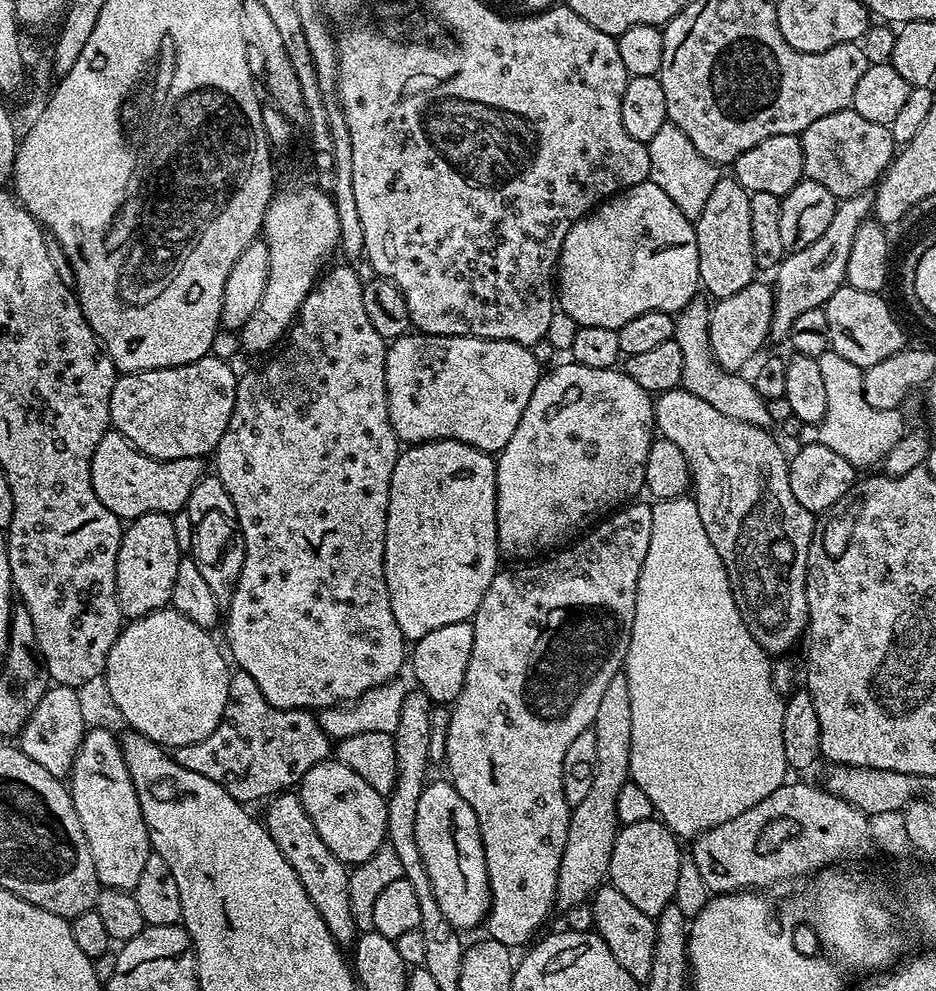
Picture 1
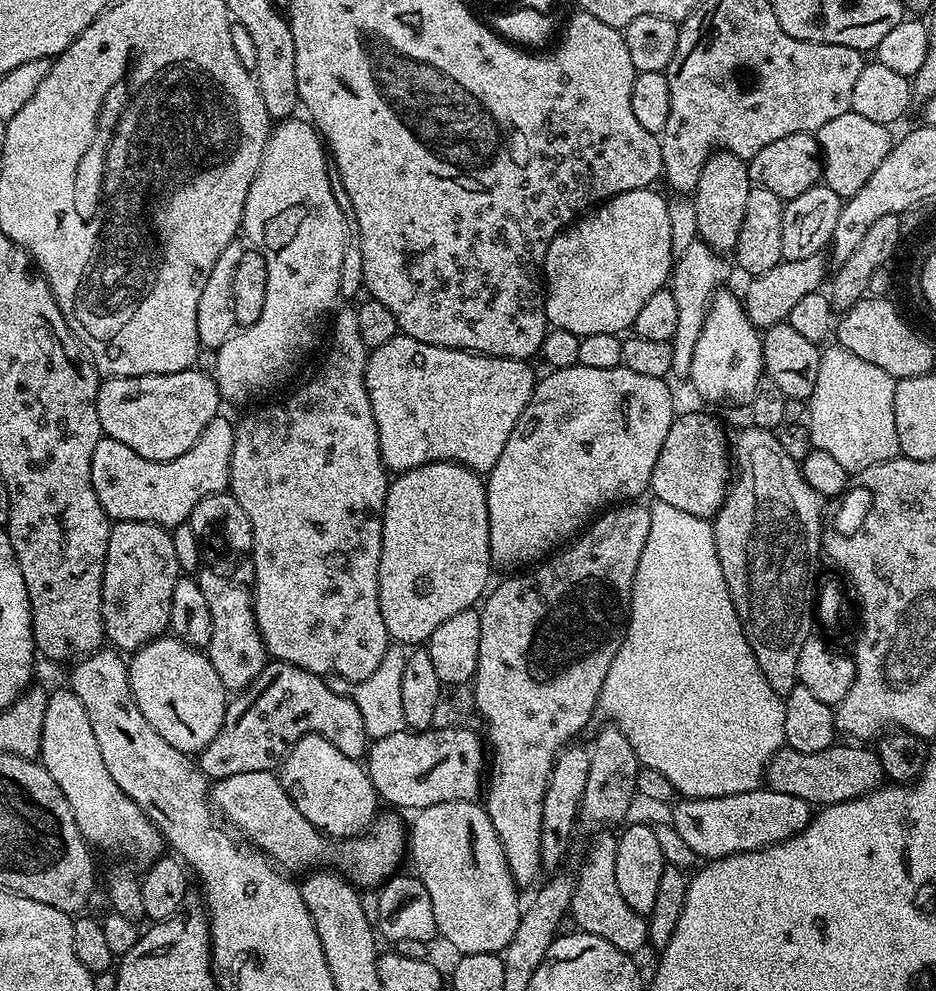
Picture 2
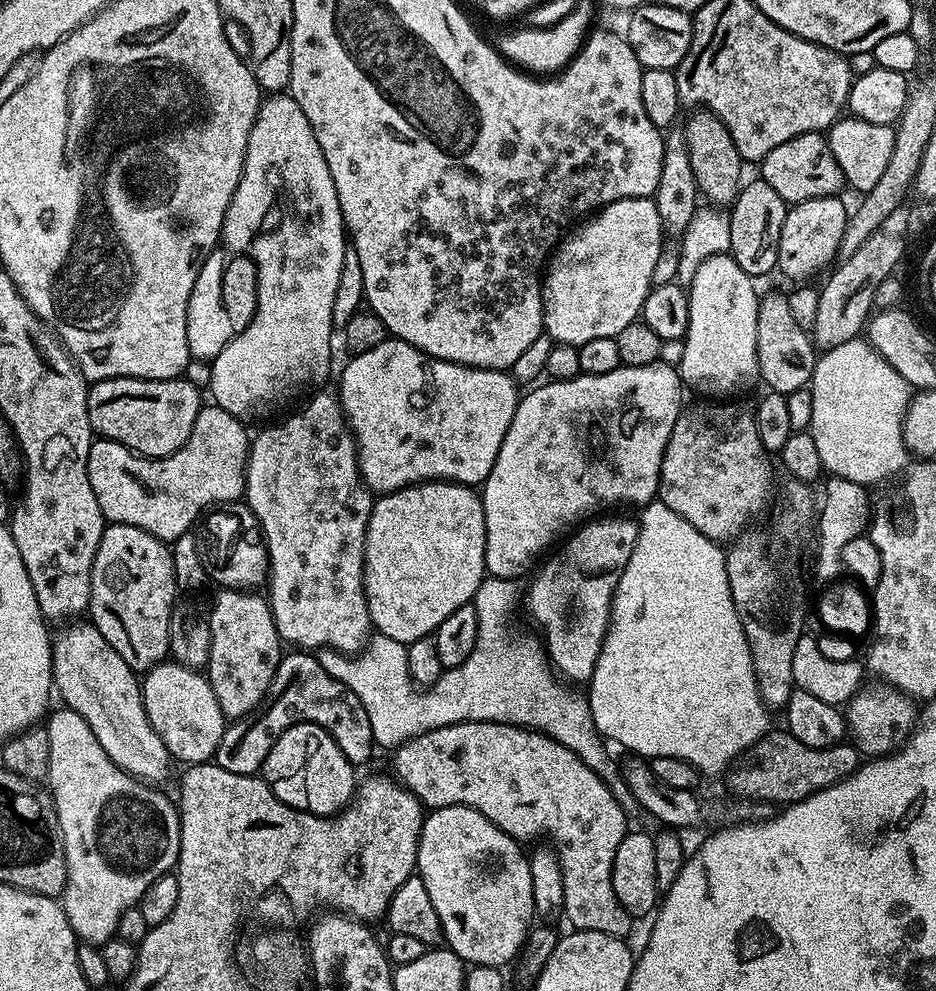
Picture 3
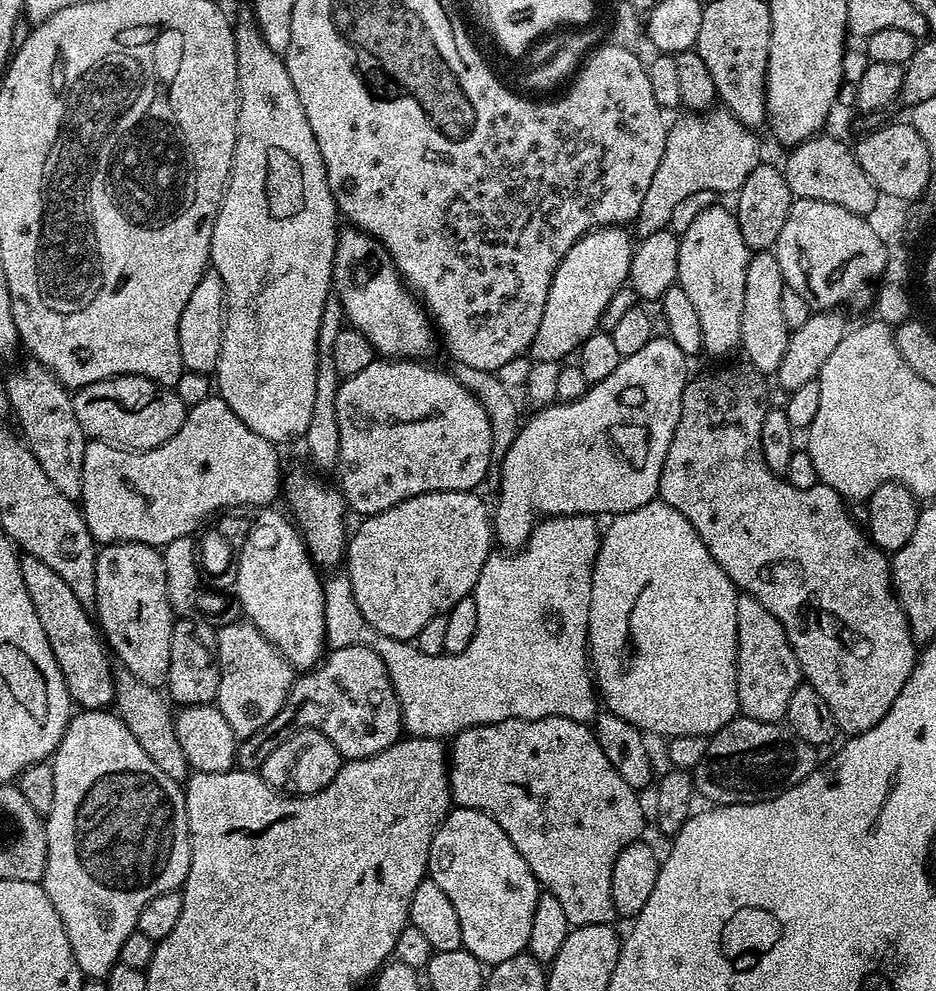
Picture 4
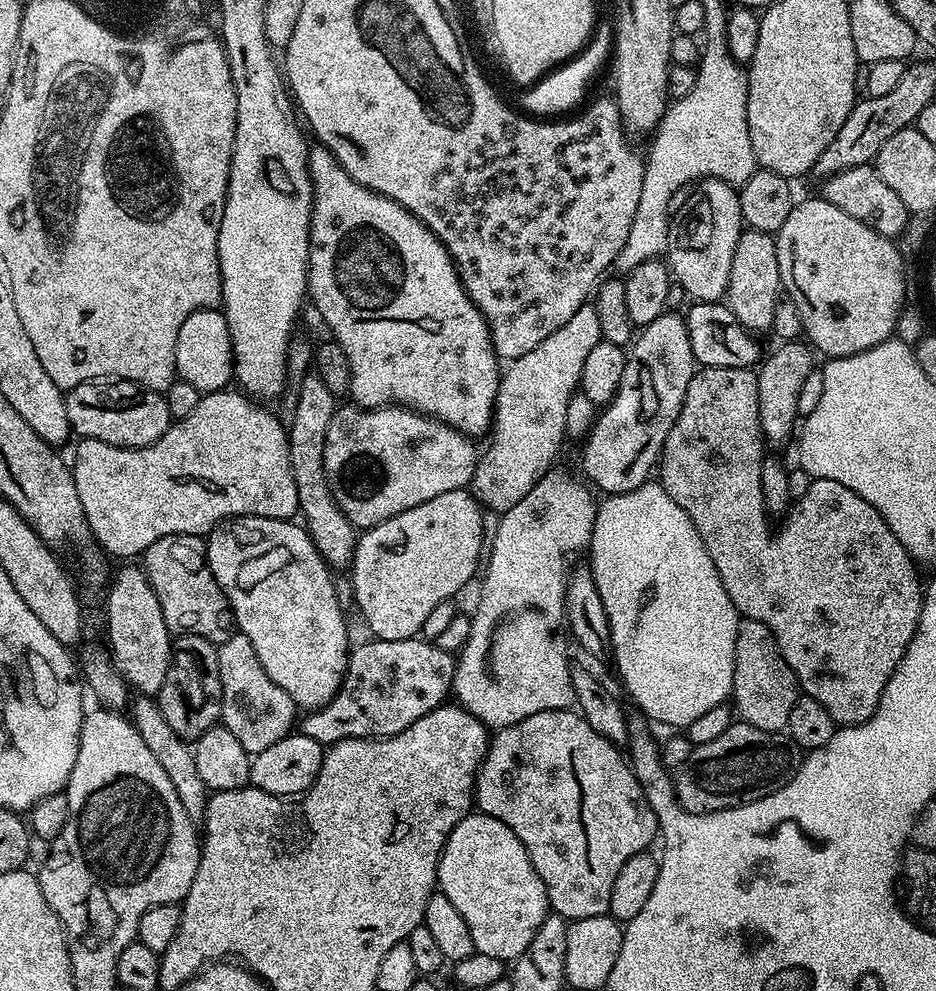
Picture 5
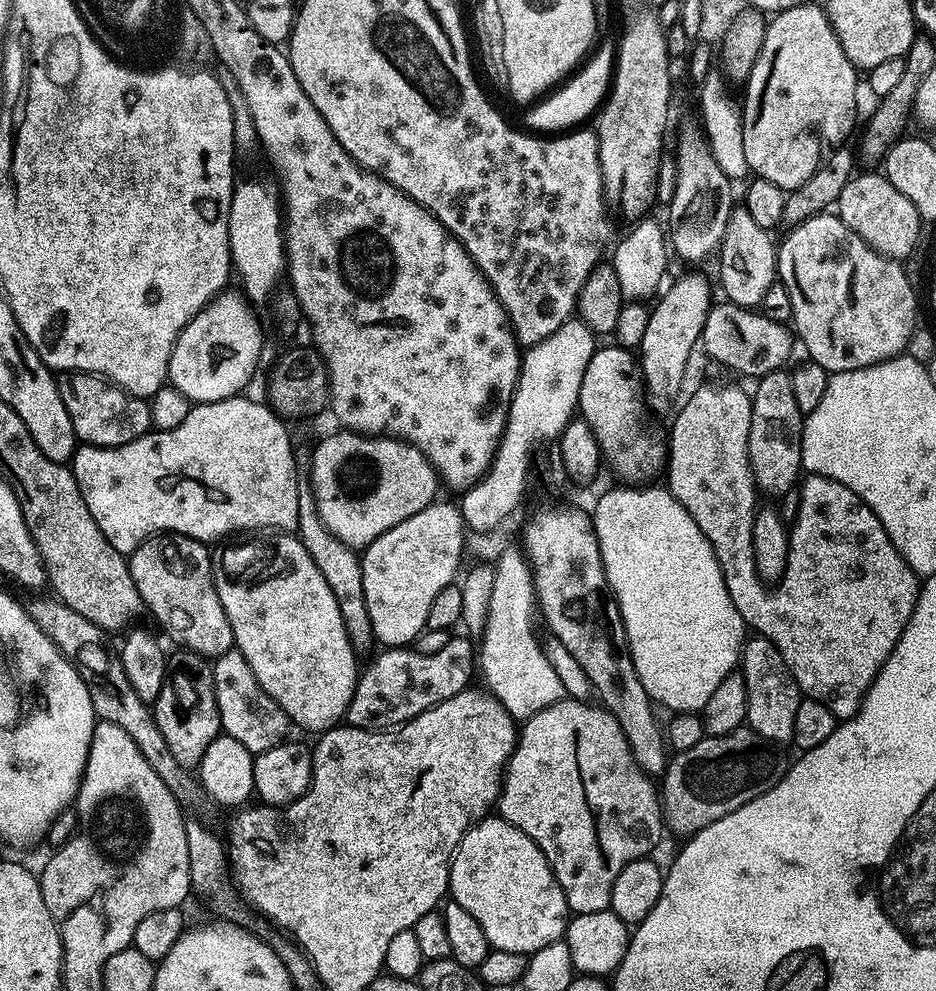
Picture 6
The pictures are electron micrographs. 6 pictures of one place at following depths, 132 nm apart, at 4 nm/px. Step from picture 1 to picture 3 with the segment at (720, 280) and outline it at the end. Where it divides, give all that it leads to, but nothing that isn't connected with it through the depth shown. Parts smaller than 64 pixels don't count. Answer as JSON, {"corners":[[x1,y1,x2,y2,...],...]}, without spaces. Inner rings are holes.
{"corners":[[701,110,696,112,684,124,682,139,688,157,690,158,690,170,694,170,696,187,699,195,704,196,705,201,716,206,728,206,736,199,738,189,741,187,740,164,742,165,742,154,730,134,727,123,715,116,712,111]]}

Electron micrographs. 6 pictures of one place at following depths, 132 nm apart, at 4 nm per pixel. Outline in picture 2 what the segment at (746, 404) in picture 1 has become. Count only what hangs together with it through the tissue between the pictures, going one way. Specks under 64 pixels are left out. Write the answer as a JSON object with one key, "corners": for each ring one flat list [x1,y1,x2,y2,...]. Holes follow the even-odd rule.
{"corners":[[699,238,687,249,686,254,674,260,670,290,674,294,674,303,678,306,678,327,674,329,674,338,670,342,674,354,671,371,673,377,687,378,690,374,690,362,694,362,694,348,706,322,708,305,723,285,720,283,728,276,728,266,724,260,721,253]]}

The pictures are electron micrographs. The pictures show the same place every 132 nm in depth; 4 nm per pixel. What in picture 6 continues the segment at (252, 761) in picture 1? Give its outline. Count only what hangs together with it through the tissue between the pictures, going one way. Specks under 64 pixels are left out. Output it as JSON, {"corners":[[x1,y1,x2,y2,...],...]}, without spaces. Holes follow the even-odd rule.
{"corners":[[449,635,446,646,442,650,434,650,434,654,424,654,411,647,390,648,381,651,381,656,369,666,366,672,361,671,356,681,356,689,348,707,347,723,353,728,370,728,373,730,395,730,402,724,413,720,418,714,454,698,469,687,472,680,472,668,478,664,478,648,464,636]]}

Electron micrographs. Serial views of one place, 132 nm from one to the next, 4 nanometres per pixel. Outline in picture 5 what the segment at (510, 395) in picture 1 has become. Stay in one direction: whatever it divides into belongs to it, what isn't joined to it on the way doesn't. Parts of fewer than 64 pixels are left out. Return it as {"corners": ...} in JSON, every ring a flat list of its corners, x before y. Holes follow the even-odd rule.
{"corners":[[355,406,337,407,334,418,330,418,330,430,326,430,326,450,324,451,324,465,326,466,326,478,330,482,330,490,346,518,358,530,367,530,410,510,414,506,422,506,422,502,430,502,430,498,438,498,438,494,446,494,450,490,459,488,467,489,472,483,472,475,478,461,478,450,471,439,459,432,457,428,452,428,441,420,433,420,431,416,413,412,410,408,399,406,389,406,387,408,358,408]]}

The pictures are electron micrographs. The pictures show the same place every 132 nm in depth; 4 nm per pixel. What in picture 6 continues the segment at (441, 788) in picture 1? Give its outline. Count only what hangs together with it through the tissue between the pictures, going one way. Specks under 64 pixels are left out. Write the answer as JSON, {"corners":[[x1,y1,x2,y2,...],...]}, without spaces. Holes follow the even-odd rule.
{"corners":[[503,818,492,819,478,821,461,838,452,858,452,866,448,869,451,899,477,920,489,945,495,950,531,954,542,950,542,946,550,946,555,940,564,940,570,913,564,891,552,873,550,862,538,845,529,836,522,834,522,830,518,830]]}

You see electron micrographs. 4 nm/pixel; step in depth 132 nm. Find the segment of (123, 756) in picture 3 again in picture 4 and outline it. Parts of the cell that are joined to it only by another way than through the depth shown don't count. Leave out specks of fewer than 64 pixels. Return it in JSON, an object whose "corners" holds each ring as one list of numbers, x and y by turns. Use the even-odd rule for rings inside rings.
{"corners":[[21,555,20,569,22,582,26,582,26,594,30,594,30,602,34,602,42,630,46,630,46,638,54,650,58,670,62,670,62,678,68,693,72,695,73,705,84,710,107,709,114,698,113,661,89,609,84,608,78,598,74,598,70,586,66,586,66,582,62,582,62,578,58,578,58,574,46,566,46,562]]}

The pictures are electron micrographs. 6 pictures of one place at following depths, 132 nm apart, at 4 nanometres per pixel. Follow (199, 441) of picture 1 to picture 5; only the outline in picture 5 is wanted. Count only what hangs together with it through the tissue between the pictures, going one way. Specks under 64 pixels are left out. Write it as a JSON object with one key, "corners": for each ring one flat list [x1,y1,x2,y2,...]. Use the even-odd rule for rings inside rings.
{"corners":[[128,380,79,384,76,388,67,389,64,401,66,418,70,418,70,426,77,437,106,442,119,448,150,446,158,442,158,438,162,438,174,423,167,395,149,392]]}

